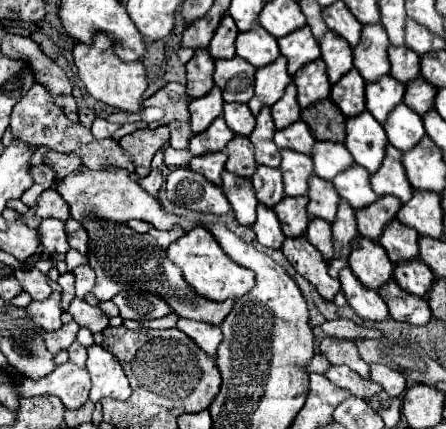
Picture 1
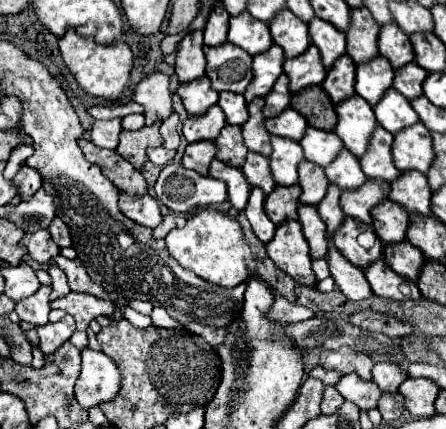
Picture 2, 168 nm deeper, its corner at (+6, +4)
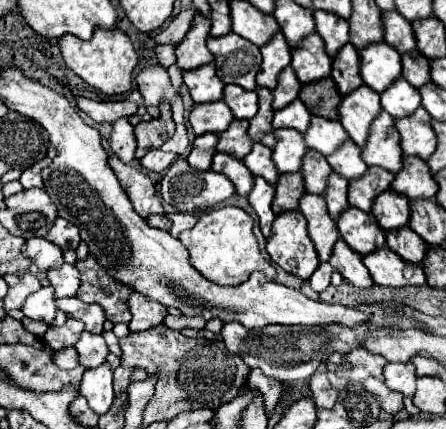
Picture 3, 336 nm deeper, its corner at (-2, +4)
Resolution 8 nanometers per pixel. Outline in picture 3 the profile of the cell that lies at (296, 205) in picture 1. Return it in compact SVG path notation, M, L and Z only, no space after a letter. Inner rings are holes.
M300 172L280 174L276 184L276 196L272 202L274 214L284 214L290 210L298 210L298 200L304 194L304 180Z

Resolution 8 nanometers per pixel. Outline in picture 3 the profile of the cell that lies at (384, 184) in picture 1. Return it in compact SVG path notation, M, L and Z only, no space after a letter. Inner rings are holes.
M384 110L372 122L366 148L362 150L362 160L368 166L380 166L392 174L398 174L402 168L400 136L394 126L394 118Z

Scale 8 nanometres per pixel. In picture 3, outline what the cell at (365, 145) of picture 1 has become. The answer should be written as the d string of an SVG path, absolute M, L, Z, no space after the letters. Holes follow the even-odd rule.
M366 84L342 98L340 124L360 148L366 146L370 126L374 118L380 114L380 110L382 110L380 96L372 92L372 88L368 88Z

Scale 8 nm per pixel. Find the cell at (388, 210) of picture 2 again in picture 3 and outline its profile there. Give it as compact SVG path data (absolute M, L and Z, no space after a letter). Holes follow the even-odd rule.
M388 190L374 200L372 214L386 232L404 228L410 222L410 200L402 194L394 194L392 190Z

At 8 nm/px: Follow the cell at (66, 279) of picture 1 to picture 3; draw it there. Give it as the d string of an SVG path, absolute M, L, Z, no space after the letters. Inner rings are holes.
M62 264L56 270L48 270L48 280L54 286L54 298L76 296L80 286L80 272L74 264Z

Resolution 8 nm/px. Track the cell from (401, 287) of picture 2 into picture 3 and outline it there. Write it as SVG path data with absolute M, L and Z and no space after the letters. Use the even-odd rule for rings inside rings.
M388 248L376 250L368 256L362 258L364 266L368 268L374 284L378 286L392 286L392 288L400 288L400 286L422 286L426 284L426 276L422 266L414 266L404 262L398 254L394 254ZM412 268L412 276L406 278L404 270Z

